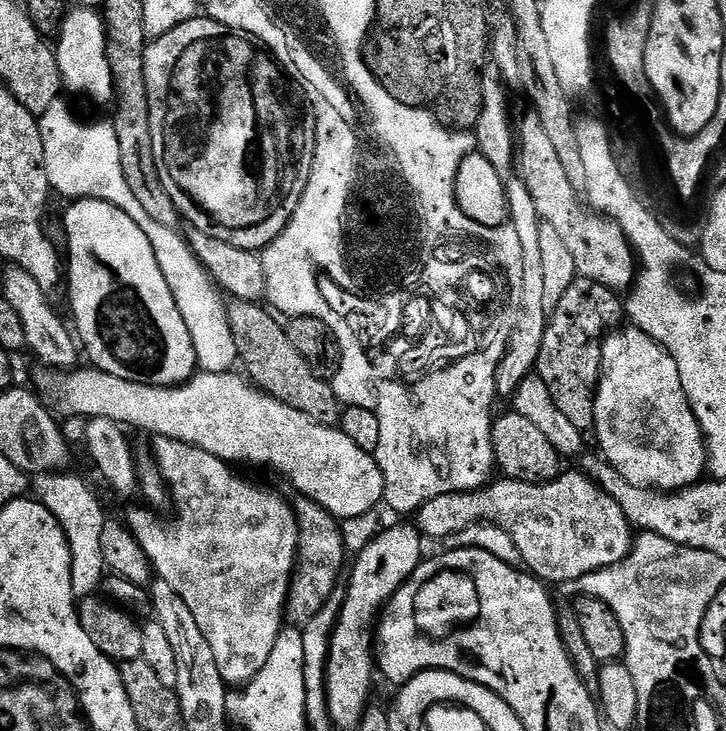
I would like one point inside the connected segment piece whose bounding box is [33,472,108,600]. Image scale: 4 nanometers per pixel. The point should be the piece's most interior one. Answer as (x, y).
(80, 515)

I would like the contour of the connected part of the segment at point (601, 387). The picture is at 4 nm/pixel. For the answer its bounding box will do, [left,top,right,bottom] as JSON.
[594,326,708,492]

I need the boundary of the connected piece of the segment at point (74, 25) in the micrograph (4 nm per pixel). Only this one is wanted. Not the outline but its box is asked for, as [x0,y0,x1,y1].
[54,7,114,105]

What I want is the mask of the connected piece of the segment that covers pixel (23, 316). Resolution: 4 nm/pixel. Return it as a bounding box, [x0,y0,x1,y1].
[2,266,78,370]

